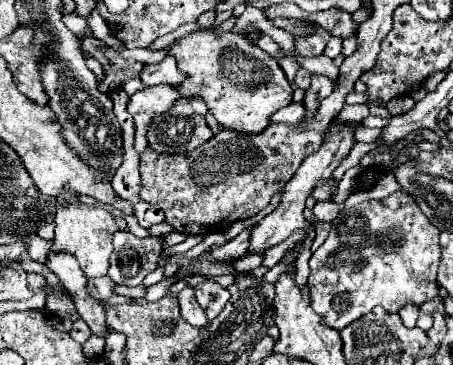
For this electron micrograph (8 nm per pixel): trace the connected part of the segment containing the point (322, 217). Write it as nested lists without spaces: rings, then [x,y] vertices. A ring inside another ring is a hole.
[[[317,202],[313,208],[313,220],[307,221],[309,226],[315,227],[319,222],[332,222],[343,211],[343,204],[334,202]]]

